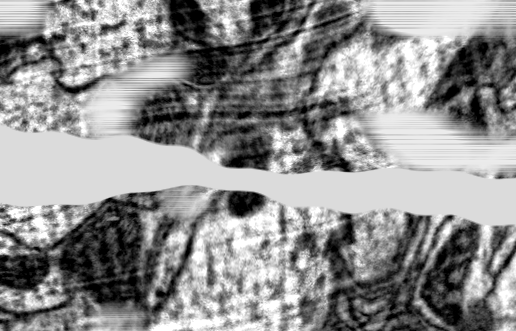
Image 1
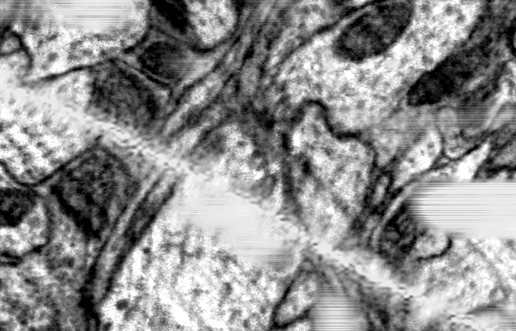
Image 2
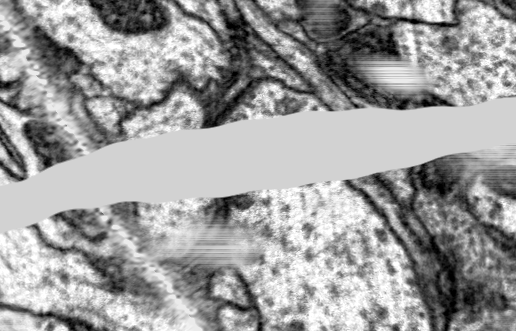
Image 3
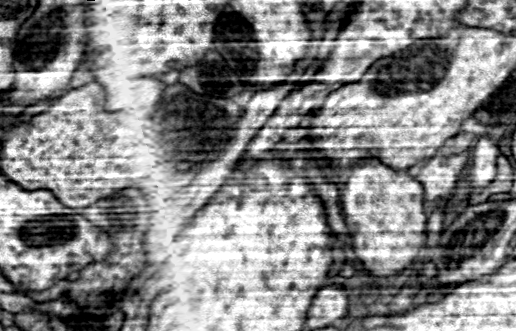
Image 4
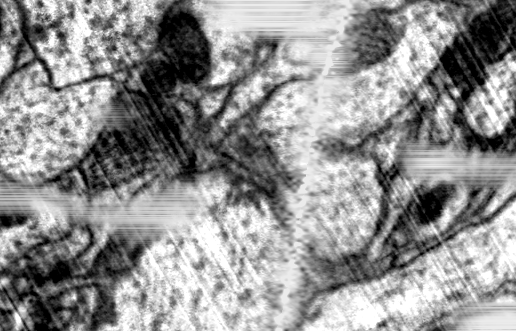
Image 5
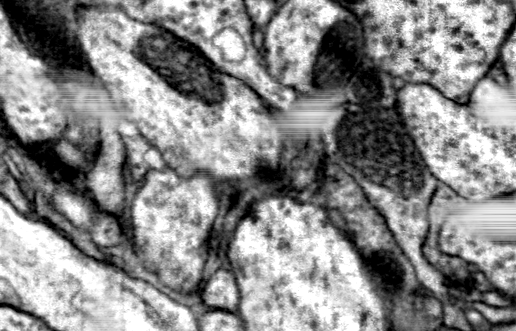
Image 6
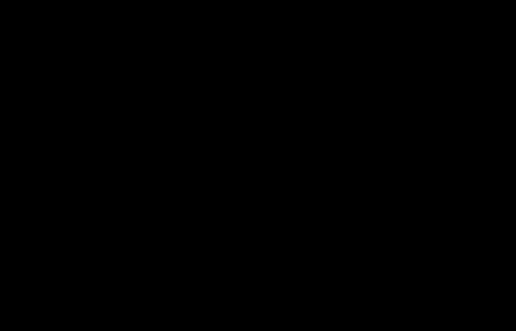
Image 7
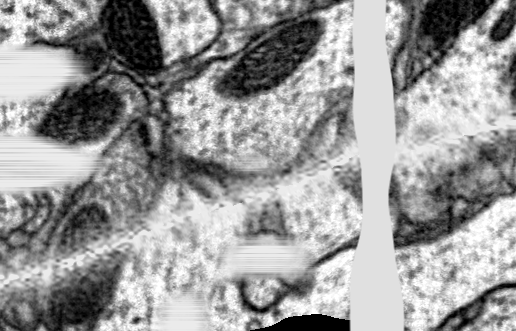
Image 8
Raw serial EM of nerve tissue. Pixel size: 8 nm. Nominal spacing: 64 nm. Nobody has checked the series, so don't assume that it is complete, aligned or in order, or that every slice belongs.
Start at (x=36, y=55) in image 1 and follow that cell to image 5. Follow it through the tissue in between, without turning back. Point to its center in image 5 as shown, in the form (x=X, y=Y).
(x=26, y=55)

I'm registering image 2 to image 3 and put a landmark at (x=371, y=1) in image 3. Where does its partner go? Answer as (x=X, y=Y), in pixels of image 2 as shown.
(x=117, y=43)

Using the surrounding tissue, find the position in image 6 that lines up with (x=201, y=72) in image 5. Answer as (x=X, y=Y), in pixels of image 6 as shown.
(x=322, y=75)

